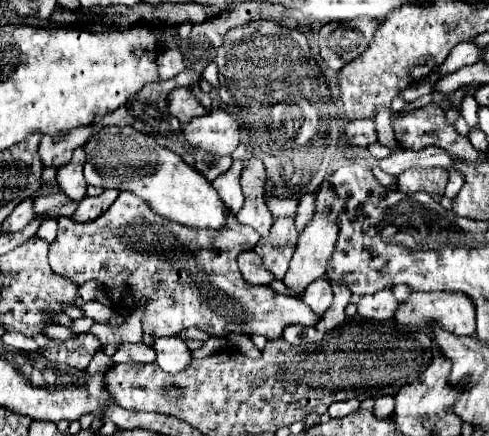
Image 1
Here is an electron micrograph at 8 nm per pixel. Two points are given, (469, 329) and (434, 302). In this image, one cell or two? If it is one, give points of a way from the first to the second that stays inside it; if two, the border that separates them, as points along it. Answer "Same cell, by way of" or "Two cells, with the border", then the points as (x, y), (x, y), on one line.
Same cell, by way of (459, 325)

